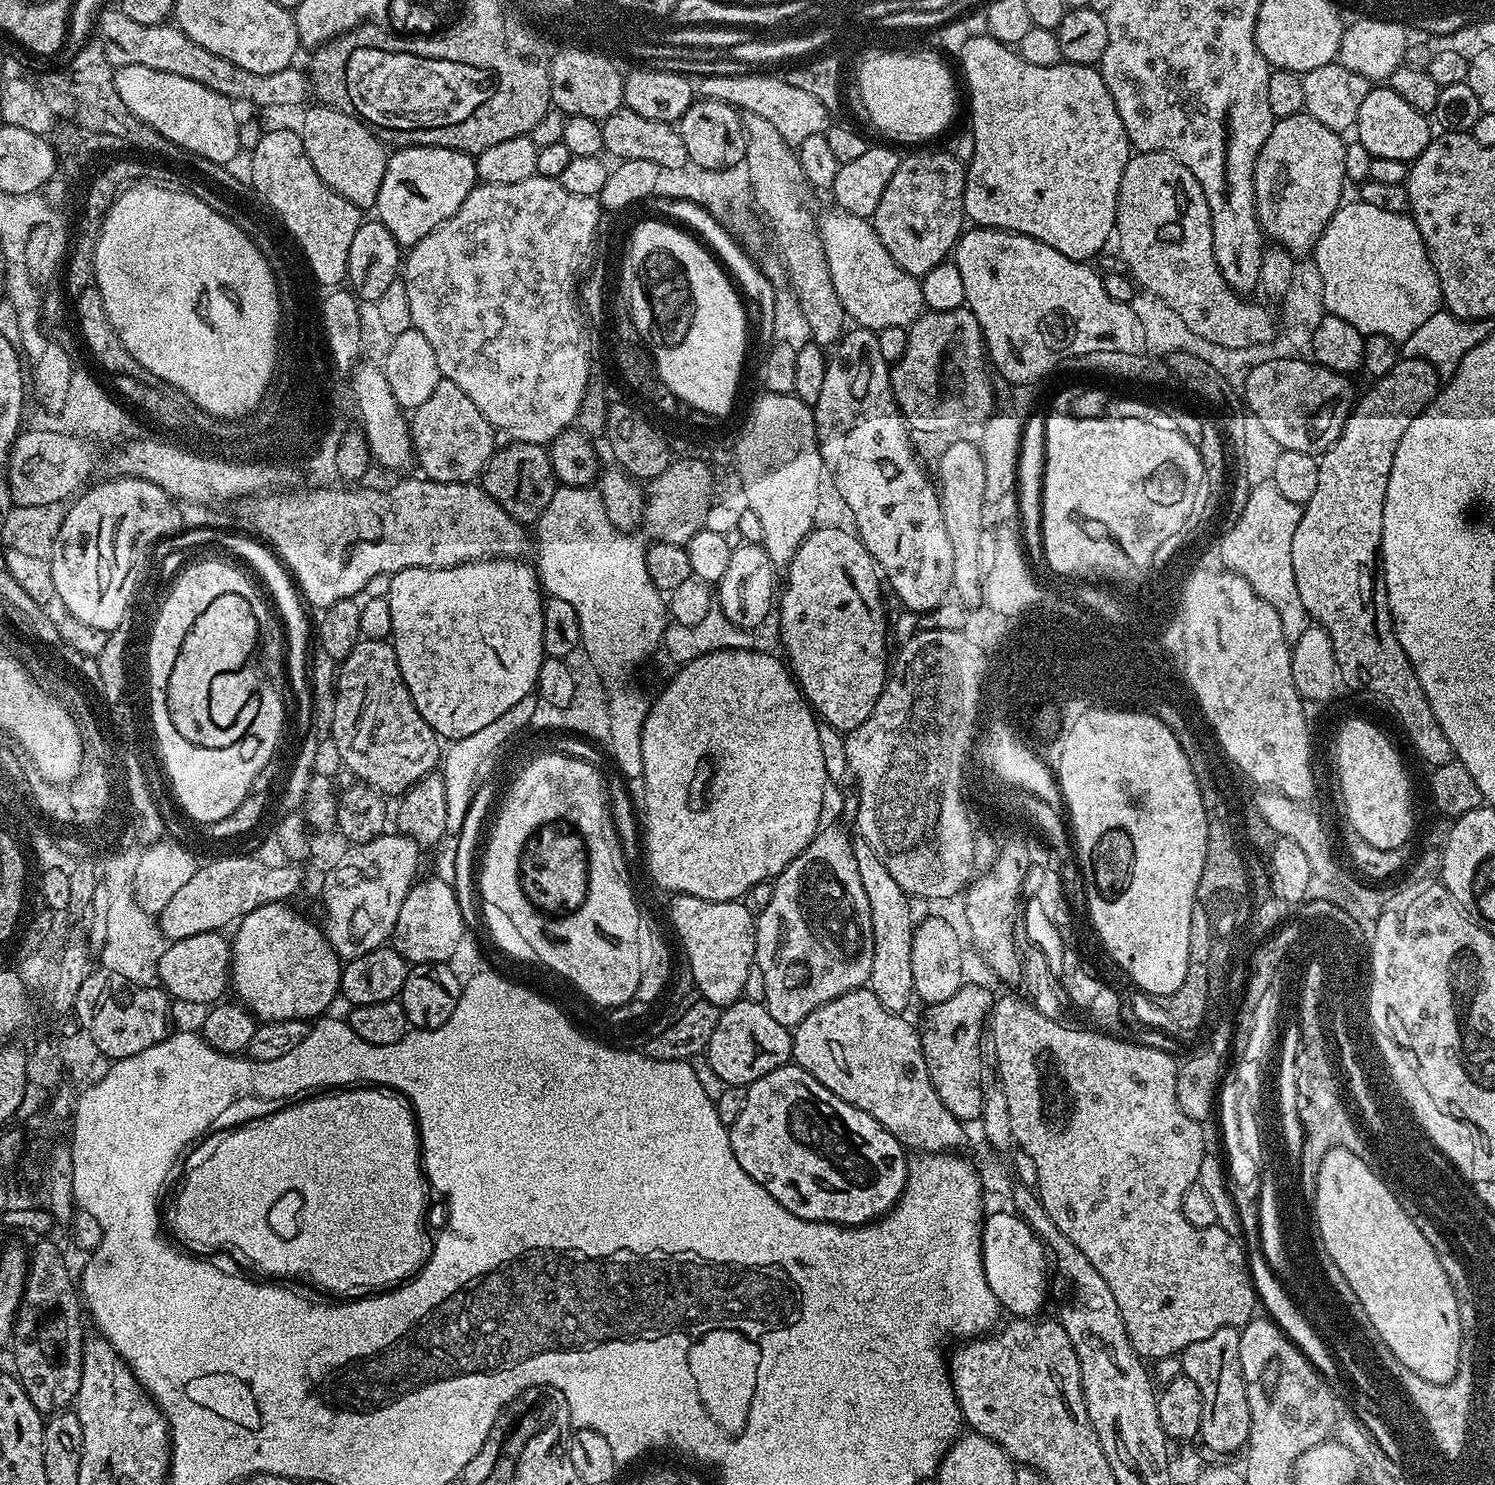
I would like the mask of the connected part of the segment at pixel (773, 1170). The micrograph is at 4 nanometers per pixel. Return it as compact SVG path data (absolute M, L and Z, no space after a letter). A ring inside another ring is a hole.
M795 1062L784 1064L778 1070L770 1070L770 1074L747 1085L747 1089L746 1104L742 1108L742 1112L738 1114L738 1120L728 1129L734 1158L738 1158L742 1170L746 1170L746 1174L750 1174L750 1178L754 1178L754 1182L758 1182L769 1192L774 1198L774 1202L786 1206L786 1210L790 1210L790 1214L798 1214L798 1218L806 1218L814 1222L841 1226L863 1226L888 1215L892 1207L900 1201L900 1195L904 1193L904 1187L908 1181L909 1153L904 1145L898 1142L898 1138L894 1138L894 1134L890 1134L890 1130L883 1128L877 1120L870 1118L870 1114L850 1106L850 1102L842 1102L842 1098L838 1098L838 1094L826 1090L826 1086L822 1086L822 1082L818 1082L818 1078L814 1078L806 1070L802 1070Z

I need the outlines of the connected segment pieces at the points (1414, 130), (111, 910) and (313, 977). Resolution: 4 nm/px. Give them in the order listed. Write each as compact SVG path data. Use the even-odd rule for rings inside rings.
M1372 86L1362 102L1362 110L1358 110L1354 136L1359 144L1366 146L1373 158L1394 158L1411 162L1420 157L1422 150L1426 150L1432 140L1434 128L1430 120L1428 125L1428 120L1425 113L1414 110L1414 106L1409 106L1403 98L1398 98L1392 88Z
M112 900L112 904L102 905L102 912L104 945L100 948L99 963L114 974L122 974L122 978L132 984L155 985L159 974L159 959L169 945L157 927L157 921L136 900Z
M281 902L279 904L267 904L266 906L258 906L258 910L250 910L250 914L240 917L238 923L235 925L234 931L236 930L236 937L231 937L231 977L230 977L230 988L233 992L236 991L235 999L239 1003L243 1004L253 1016L256 1017L257 1021L270 1023L282 1022L286 1019L304 1020L307 1022L314 1021L315 1016L320 1016L328 1007L331 1006L335 1000L338 1000L340 996L340 973L342 971L342 961L336 952L330 946L330 942L324 937L323 927L319 923L311 924L306 917L300 913L295 912L294 909L288 908L287 903Z

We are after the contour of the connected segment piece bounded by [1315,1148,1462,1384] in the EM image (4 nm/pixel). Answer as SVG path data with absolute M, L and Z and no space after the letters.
M1332 1148L1326 1154L1326 1158L1322 1158L1322 1166L1318 1170L1318 1178L1316 1179L1315 1192L1316 1220L1318 1230L1321 1232L1322 1242L1325 1243L1330 1258L1334 1258L1334 1266L1338 1266L1338 1270L1342 1270L1342 1278L1346 1278L1346 1282L1350 1282L1350 1290L1354 1294L1358 1294L1358 1302L1362 1302L1362 1310L1366 1310L1376 1335L1382 1338L1382 1342L1386 1342L1386 1346L1390 1346L1394 1358L1398 1358L1398 1362L1402 1362L1402 1366L1414 1370L1414 1374L1418 1374L1418 1378L1426 1378L1426 1382L1434 1382L1436 1384L1446 1384L1452 1381L1456 1376L1458 1362L1461 1360L1462 1353L1456 1292L1448 1280L1445 1261L1443 1259L1440 1260L1439 1254L1432 1249L1432 1244L1424 1237L1423 1230L1418 1226L1419 1223L1412 1219L1406 1208L1401 1206L1400 1198L1396 1197L1392 1192L1389 1181L1375 1167L1368 1165L1358 1155L1351 1153L1348 1148Z

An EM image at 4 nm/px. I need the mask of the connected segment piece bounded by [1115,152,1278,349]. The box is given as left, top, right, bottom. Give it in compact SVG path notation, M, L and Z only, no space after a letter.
M1136 152L1129 155L1126 170L1122 170L1122 182L1118 190L1115 235L1120 236L1119 255L1128 264L1128 272L1141 289L1159 298L1169 309L1180 316L1188 329L1216 342L1218 346L1242 349L1252 344L1271 344L1278 336L1276 320L1260 304L1251 304L1251 299L1242 298L1222 278L1212 253L1212 223L1210 206L1198 178L1190 174L1182 162L1178 162L1168 152Z

